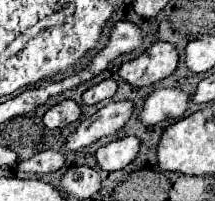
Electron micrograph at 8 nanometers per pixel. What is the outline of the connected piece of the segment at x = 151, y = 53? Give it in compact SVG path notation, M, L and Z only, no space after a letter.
M157 41L143 55L123 61L119 67L119 77L133 87L153 85L169 77L177 67L179 55L171 43Z

